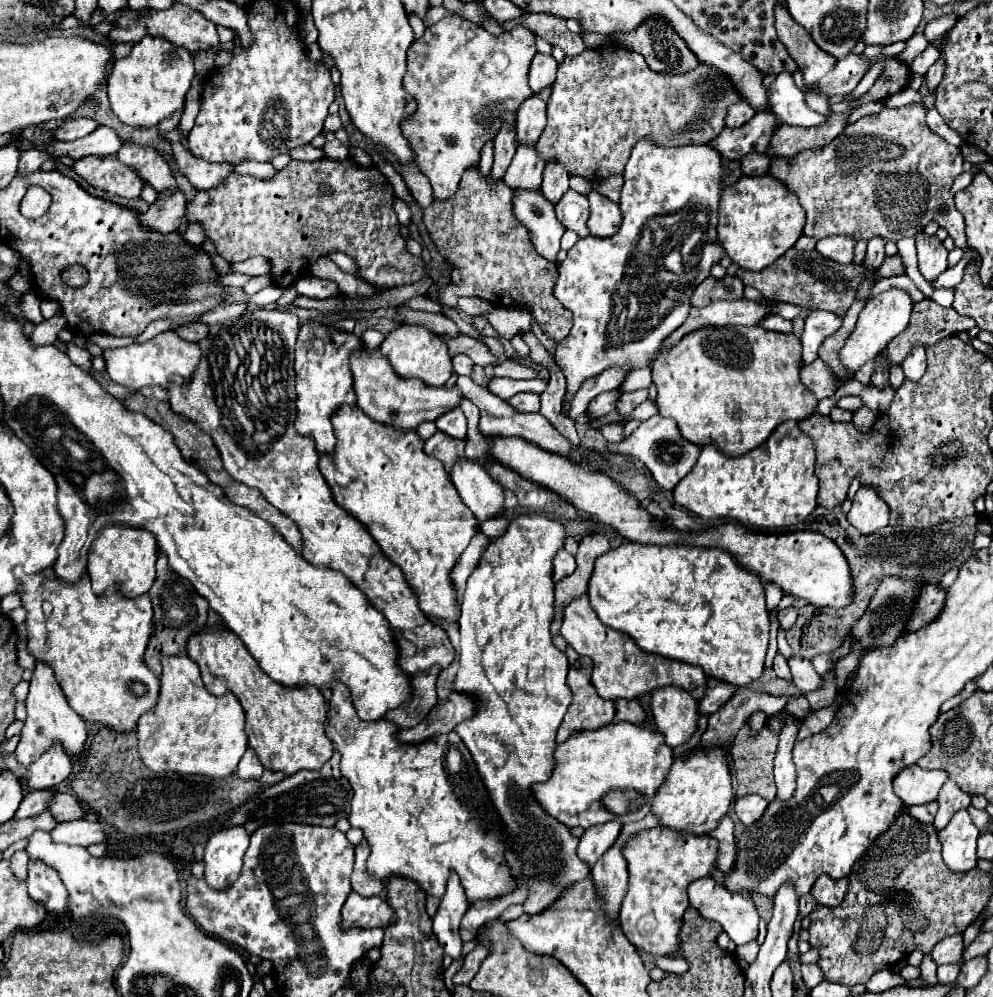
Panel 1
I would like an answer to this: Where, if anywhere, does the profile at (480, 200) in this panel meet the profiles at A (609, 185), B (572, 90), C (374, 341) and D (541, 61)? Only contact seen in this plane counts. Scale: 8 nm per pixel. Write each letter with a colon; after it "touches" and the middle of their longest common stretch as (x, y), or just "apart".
A: apart
B: apart
C: apart
D: apart

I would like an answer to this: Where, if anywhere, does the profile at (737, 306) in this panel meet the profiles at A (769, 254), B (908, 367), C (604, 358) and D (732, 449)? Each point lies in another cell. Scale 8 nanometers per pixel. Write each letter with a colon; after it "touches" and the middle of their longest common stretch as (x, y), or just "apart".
A: apart
B: apart
C: touches (675, 329)
D: touches (710, 326)

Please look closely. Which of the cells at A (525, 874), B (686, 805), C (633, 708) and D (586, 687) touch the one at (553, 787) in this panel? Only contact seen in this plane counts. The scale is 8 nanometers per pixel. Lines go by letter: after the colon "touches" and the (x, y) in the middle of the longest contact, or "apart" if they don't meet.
A: touches (542, 782)
B: touches (662, 784)
C: touches (627, 722)
D: touches (586, 730)

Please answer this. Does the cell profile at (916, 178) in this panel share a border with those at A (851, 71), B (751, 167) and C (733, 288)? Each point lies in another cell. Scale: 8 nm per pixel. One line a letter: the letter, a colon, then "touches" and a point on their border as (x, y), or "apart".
A: apart
B: touches (769, 162)
C: apart

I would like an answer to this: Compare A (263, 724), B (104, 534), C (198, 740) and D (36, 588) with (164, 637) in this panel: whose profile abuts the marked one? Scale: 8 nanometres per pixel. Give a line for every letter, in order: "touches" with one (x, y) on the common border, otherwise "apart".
A: touches (191, 635)
B: touches (155, 571)
C: touches (168, 654)
D: touches (150, 638)

